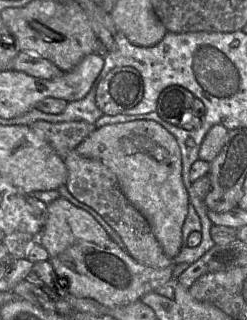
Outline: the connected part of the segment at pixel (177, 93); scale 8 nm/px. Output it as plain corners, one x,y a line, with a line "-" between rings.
171,85
165,88
157,101
157,113
164,121
180,126
193,113
195,96
187,89

